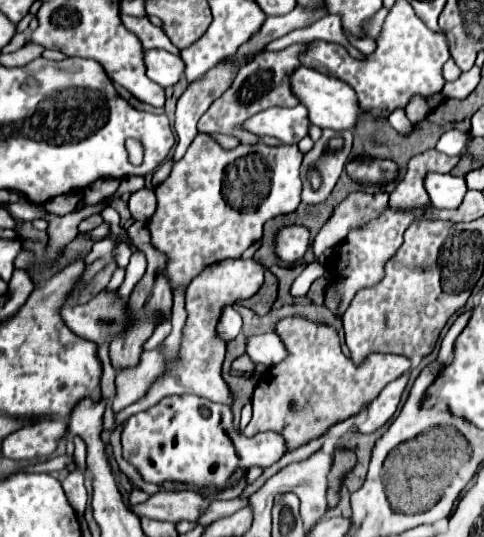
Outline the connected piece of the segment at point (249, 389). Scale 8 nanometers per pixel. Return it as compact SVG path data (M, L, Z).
M224 373L224 379L226 379L226 383L230 385L230 389L234 393L232 411L234 411L234 421L238 423L240 421L240 411L252 399L252 393L254 393L254 387L256 387L258 379L254 375L252 377L234 377L230 373Z

